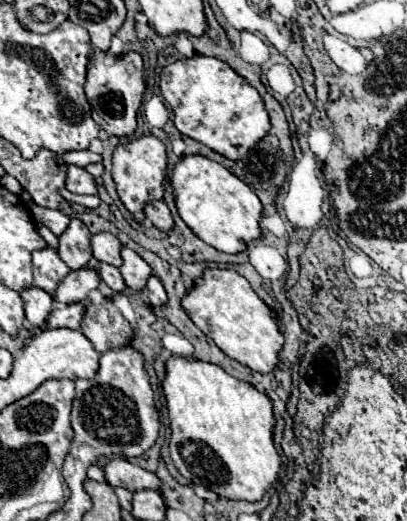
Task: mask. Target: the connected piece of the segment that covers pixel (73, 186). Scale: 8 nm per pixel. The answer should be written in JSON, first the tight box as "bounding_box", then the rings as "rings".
{"bounding_box":[65,166,97,194],"rings":[[[67,166],[65,188],[73,194],[97,194],[93,176],[85,172],[85,168],[79,168],[79,166]]]}

